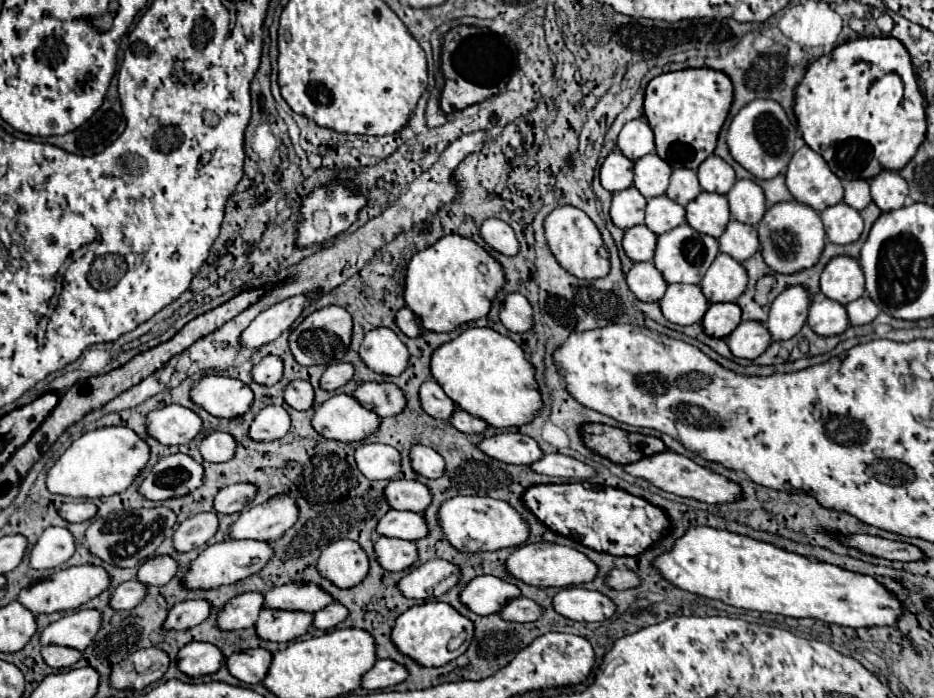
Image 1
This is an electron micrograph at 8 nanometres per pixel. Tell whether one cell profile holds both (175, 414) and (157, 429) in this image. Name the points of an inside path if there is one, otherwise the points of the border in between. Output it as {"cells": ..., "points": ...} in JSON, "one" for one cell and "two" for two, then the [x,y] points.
{"cells":"one","points":[[163,418]]}

